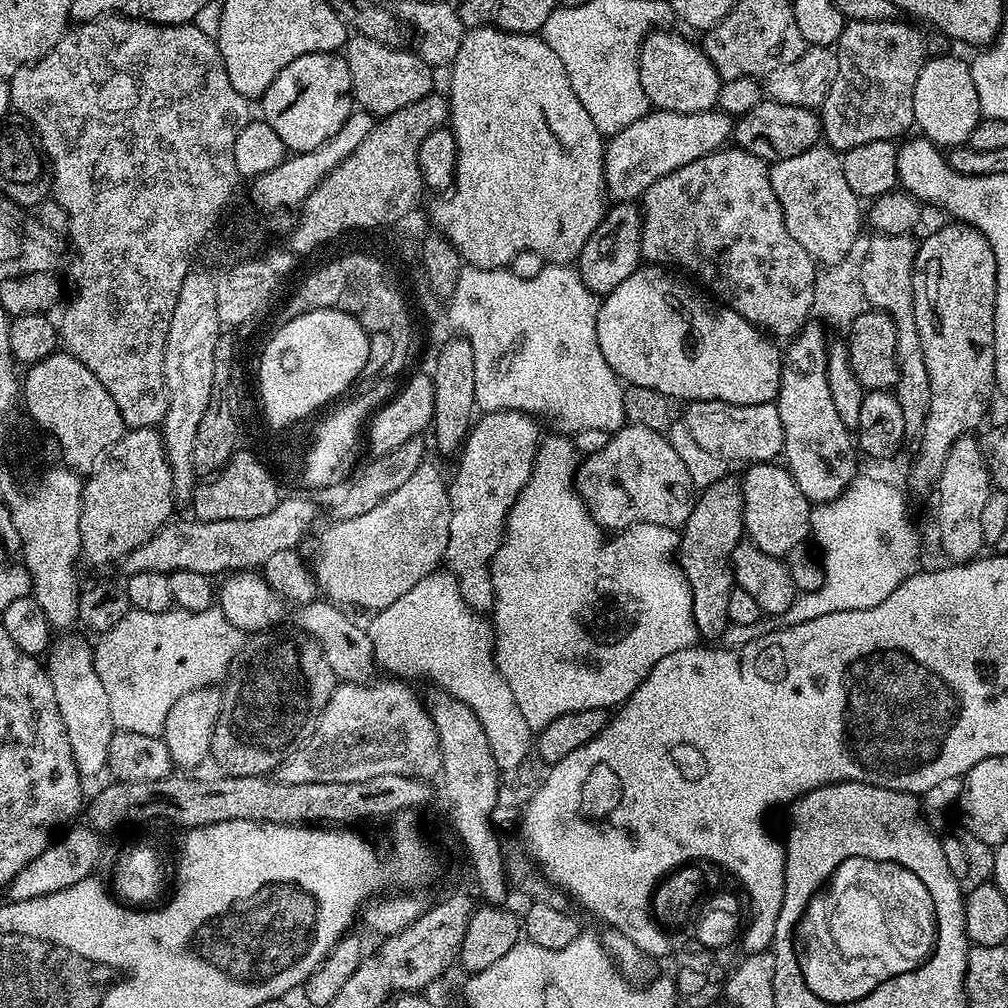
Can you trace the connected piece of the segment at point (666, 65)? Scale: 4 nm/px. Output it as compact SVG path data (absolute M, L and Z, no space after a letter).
M668 30L653 31L640 46L640 85L649 105L662 112L711 112L717 107L716 99L722 83L718 70L710 62L699 43L691 44L684 36Z

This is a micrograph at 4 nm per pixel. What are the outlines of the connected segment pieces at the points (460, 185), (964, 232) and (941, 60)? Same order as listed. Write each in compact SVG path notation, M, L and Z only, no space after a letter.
M500 27L469 28L462 38L462 46L458 46L458 54L450 65L452 77L448 80L448 124L454 134L456 143L456 178L452 182L447 194L436 198L432 204L432 224L437 233L449 240L458 250L461 261L474 268L503 268L507 269L512 263L514 254L533 252L542 254L548 264L571 265L579 261L582 246L594 234L594 230L602 222L606 211L606 189L604 186L604 149L605 137L586 114L586 106L578 102L578 96L570 86L570 78L566 78L566 66L562 66L562 58L546 46L546 42L539 35L526 33L510 33Z
M948 222L945 228L932 232L923 241L919 241L916 249L916 261L912 271L912 285L914 286L914 322L920 331L922 338L922 354L926 358L926 374L930 374L930 410L926 414L926 422L918 434L920 445L916 448L916 461L912 464L912 480L920 488L928 488L937 483L940 479L940 471L946 462L946 454L950 454L950 446L958 442L958 438L969 435L984 420L988 412L988 403L992 400L992 392L997 391L996 387L996 359L994 358L994 310L996 309L996 263L994 262L994 250L990 242L977 228L971 228L963 222Z
M956 54L925 59L914 86L915 127L921 128L933 144L945 149L967 145L974 126L982 118L969 65L967 59L959 60Z

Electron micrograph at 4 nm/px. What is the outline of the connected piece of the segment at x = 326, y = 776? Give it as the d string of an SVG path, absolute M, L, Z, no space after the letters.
M400 678L377 679L366 684L337 683L330 702L316 719L312 735L280 763L275 779L291 784L302 782L362 782L362 778L374 778L378 774L402 774L416 776L419 780L435 777L440 770L440 747L434 722L430 718L425 701L416 697L410 685Z

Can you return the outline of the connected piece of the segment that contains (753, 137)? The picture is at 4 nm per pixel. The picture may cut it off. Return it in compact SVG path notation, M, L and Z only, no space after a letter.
M763 99L754 110L739 117L734 124L735 147L754 154L765 162L775 162L806 154L806 150L817 147L822 140L820 117L813 109L802 106L786 106L782 102Z

